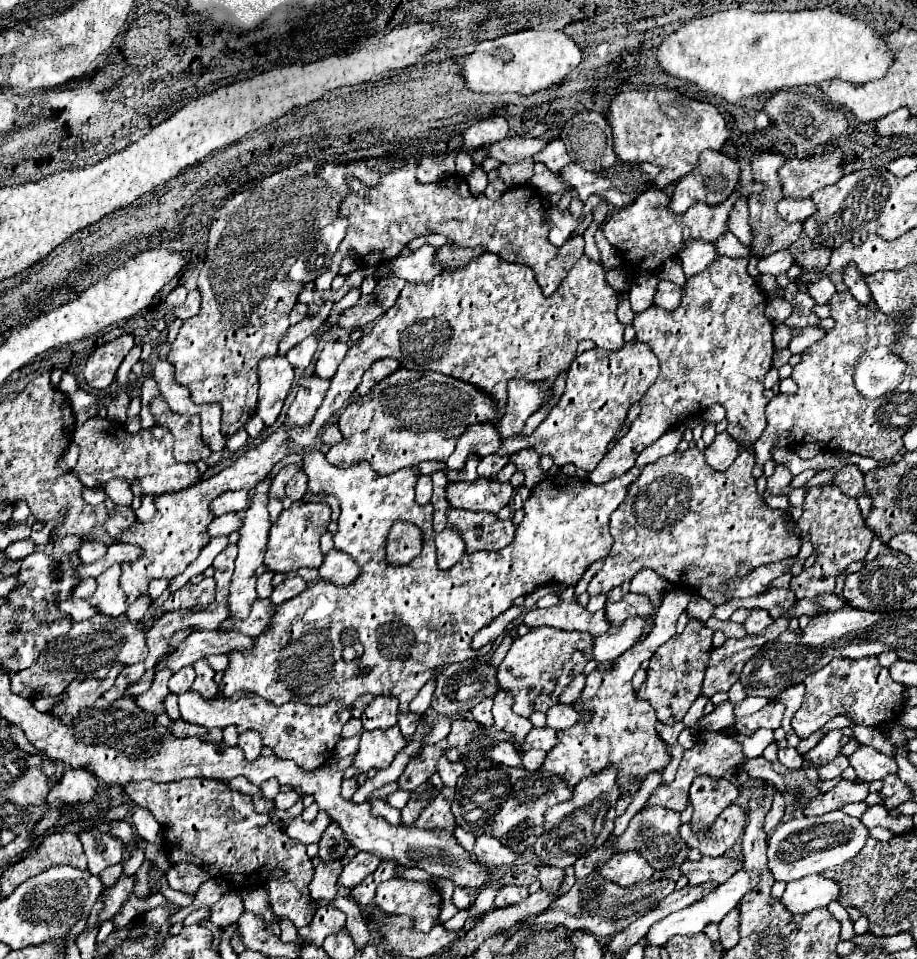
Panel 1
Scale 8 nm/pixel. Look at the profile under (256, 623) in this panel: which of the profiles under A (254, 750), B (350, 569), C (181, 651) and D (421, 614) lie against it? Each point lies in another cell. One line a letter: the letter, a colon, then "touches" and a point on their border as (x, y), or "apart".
A: apart
B: apart
C: touches (235, 631)
D: touches (268, 621)

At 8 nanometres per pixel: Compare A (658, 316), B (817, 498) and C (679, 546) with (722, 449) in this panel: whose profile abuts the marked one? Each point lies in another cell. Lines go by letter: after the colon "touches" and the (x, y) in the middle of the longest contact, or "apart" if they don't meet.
A: touches (730, 436)
B: apart
C: touches (713, 467)

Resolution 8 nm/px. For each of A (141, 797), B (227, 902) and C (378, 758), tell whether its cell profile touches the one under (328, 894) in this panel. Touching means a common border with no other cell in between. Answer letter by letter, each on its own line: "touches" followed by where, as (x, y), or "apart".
A: touches (309, 883)
B: apart
C: apart

